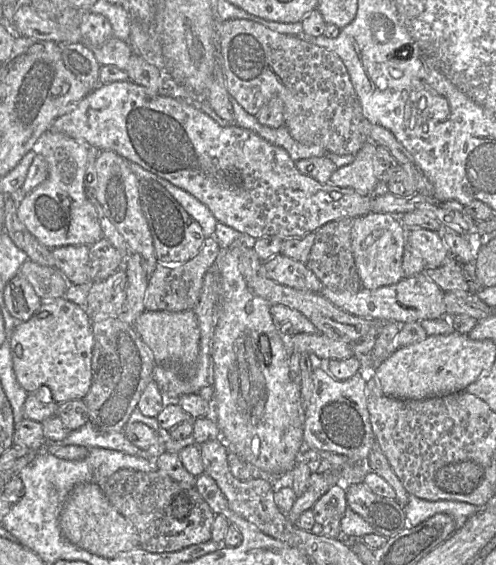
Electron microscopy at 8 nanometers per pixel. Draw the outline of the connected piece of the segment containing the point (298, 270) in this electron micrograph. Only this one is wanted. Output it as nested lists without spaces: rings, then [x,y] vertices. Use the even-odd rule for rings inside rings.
[[[281,253],[263,262],[269,279],[283,286],[320,293],[324,288],[321,281],[305,264],[293,260]]]

